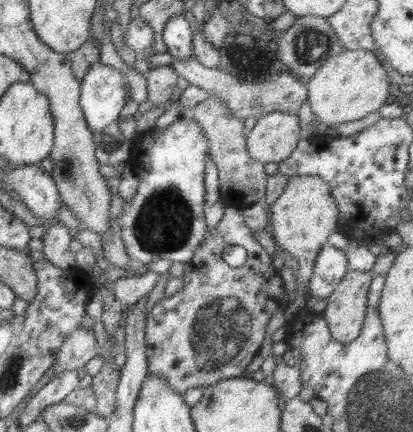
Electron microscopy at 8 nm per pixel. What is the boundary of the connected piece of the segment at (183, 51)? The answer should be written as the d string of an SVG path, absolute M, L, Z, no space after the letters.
M174 16L166 24L163 30L163 41L173 58L187 60L193 56L193 33L190 22L183 16Z

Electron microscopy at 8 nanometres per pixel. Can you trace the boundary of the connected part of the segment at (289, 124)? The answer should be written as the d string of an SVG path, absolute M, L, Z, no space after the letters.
M272 112L262 116L247 134L247 152L258 162L282 162L296 149L301 127L296 114Z

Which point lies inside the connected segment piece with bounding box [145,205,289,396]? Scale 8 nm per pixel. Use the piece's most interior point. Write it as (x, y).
(209, 331)

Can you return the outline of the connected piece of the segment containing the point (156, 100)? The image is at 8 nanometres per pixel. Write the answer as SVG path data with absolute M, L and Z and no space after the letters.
M170 65L158 66L149 70L144 78L147 81L148 101L152 102L154 107L161 108L166 102L170 102L179 78Z

